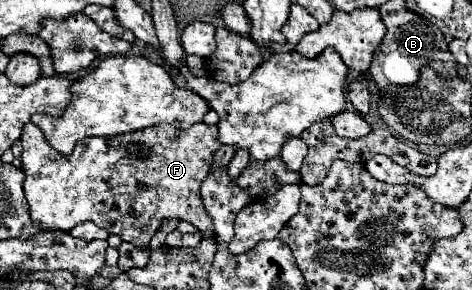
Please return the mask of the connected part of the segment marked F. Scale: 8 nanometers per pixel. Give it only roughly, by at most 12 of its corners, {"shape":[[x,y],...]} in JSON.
{"shape":[[217,125],[21,133],[31,221],[93,221],[145,249],[177,217],[213,237],[199,185]]}

